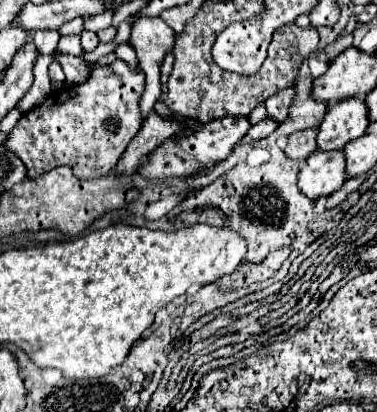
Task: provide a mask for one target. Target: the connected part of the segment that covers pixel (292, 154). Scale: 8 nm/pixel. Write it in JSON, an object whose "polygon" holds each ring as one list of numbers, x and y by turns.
{"polygon":[[317,128,293,132,289,136,289,142,283,148,283,152,293,160,305,160,315,150,315,134,317,134]]}

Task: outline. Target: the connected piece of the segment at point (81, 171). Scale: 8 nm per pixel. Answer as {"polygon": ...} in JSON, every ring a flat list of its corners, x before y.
{"polygon":[[123,60,99,66,87,82,51,90,43,104,17,120,3,146,25,164,27,178,39,178,57,166,69,166,79,180,107,176,141,128,139,100,143,88,145,74,131,72]]}

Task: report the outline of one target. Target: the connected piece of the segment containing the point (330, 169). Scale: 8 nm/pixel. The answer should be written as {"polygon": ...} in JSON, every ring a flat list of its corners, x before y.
{"polygon":[[315,150,299,168,297,188,309,200,317,200,321,196,331,196,345,182,343,174,343,152,335,150,331,154,323,154]]}

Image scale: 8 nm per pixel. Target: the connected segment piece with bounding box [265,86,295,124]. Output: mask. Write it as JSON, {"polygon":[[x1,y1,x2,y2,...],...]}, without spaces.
{"polygon":[[287,88,287,90,281,90,279,94,271,96,267,102,265,102,265,108,267,108,267,118,275,120,277,124,287,118,287,110,291,106,291,98,295,94,295,88]]}

